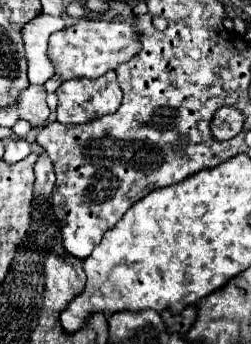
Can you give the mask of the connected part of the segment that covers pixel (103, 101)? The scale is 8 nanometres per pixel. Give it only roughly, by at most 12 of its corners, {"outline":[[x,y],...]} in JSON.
{"outline":[[116,72],[58,88],[56,118],[86,124],[116,112]]}

